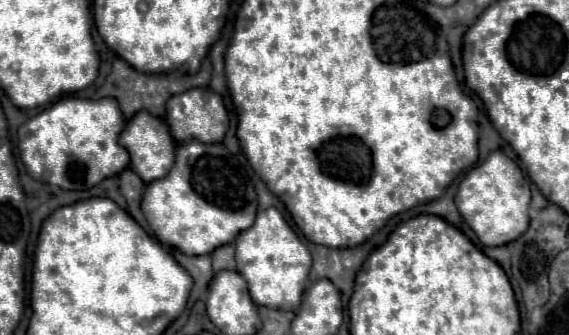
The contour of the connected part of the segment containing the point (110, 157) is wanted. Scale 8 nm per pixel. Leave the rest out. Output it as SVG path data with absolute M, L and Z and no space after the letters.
M63 98L19 126L21 160L35 180L65 190L87 190L127 168L129 154L119 144L123 126L125 118L113 98Z

